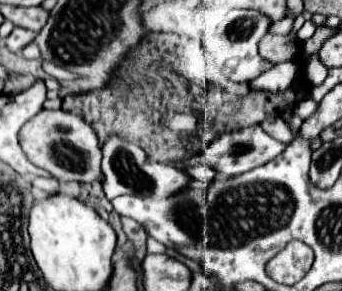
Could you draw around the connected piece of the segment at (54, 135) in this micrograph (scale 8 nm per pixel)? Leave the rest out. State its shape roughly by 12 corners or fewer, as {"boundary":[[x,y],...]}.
{"boundary":[[41,110],[19,132],[27,158],[59,182],[95,182],[91,124]]}

